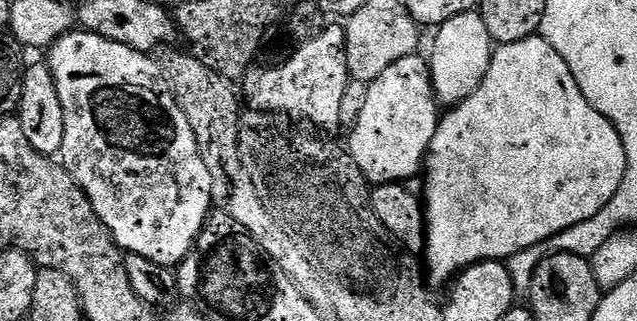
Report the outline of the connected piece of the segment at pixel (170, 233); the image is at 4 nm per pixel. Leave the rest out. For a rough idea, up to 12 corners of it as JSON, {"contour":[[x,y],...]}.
{"contour":[[154,56],[45,57],[57,157],[124,254],[168,267],[213,181]]}

